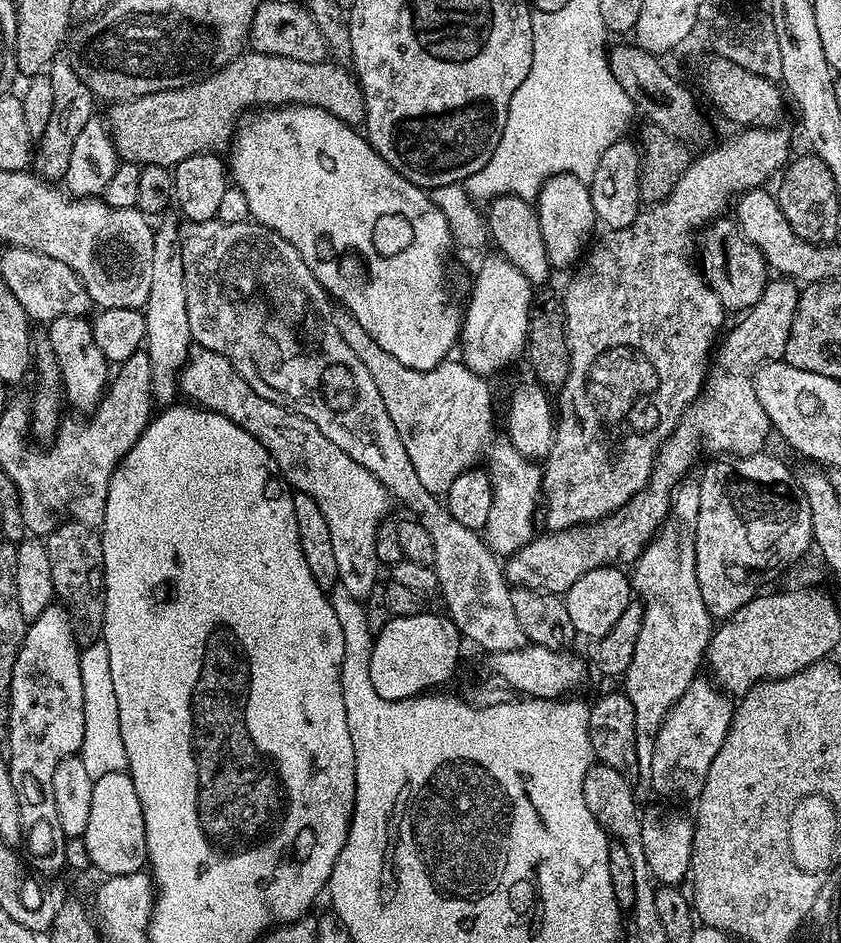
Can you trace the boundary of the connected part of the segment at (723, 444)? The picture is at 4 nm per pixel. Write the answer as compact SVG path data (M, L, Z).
M787 278L769 279L756 305L737 319L741 320L728 337L723 337L724 345L723 340L719 345L716 370L707 375L702 391L683 409L676 428L657 452L656 461L652 464L652 476L643 491L619 512L605 516L595 524L544 534L548 536L537 535L529 544L522 546L522 550L503 561L505 581L512 586L541 588L543 592L563 594L590 570L631 565L661 531L660 523L668 512L668 499L676 483L695 466L696 459L703 452L754 456L765 451L764 443L770 437L772 423L758 402L753 373L761 364L784 359L800 293L801 289Z

